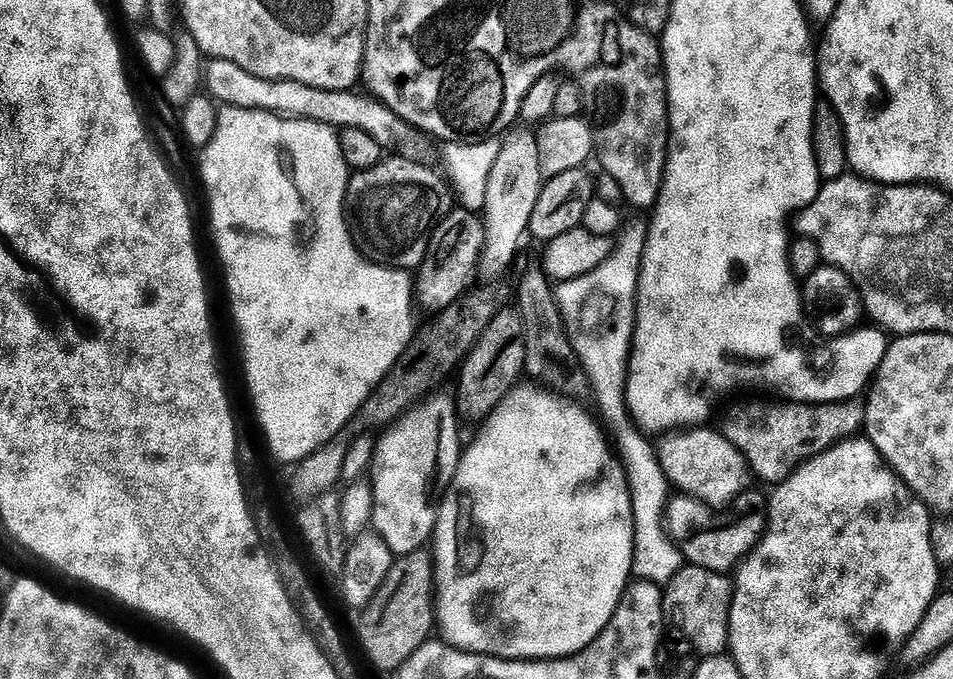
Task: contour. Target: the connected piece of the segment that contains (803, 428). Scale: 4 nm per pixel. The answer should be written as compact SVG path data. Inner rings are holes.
M801 402L802 404L748 404L737 410L733 416L724 420L723 436L731 442L738 451L745 456L751 468L752 475L757 481L765 480L769 486L775 486L791 476L802 464L802 458L813 460L827 448L834 448L837 444L853 439L864 427L864 410L859 403L831 403L817 404Z

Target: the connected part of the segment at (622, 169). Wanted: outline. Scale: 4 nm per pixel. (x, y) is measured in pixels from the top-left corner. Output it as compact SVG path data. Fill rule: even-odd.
M623 22L616 28L616 35L614 35L614 42L620 45L620 80L624 80L624 90L618 94L618 101L620 101L620 113L605 126L599 133L594 136L594 156L595 159L600 159L602 172L614 178L620 187L620 195L624 200L628 199L630 203L636 208L651 209L656 202L656 196L660 192L660 181L664 175L664 161L668 150L668 88L664 85L664 58L662 55L662 44L653 33L644 31L639 28L637 32L632 32L635 24L631 22Z

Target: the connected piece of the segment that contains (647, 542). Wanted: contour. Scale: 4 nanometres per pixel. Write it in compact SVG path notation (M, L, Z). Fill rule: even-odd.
M636 426L614 430L609 434L618 458L627 474L628 490L631 494L632 524L635 530L632 539L632 571L639 580L666 586L685 565L679 548L666 531L667 507L671 489L658 461L657 449Z

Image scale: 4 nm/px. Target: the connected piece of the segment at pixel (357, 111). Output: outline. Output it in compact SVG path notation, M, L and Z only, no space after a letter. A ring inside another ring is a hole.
M215 58L207 61L203 69L203 83L208 84L207 95L213 101L229 108L245 108L246 110L258 110L259 112L270 112L281 118L293 116L296 122L311 122L316 126L333 124L337 130L357 128L372 136L377 142L383 142L388 136L388 114L391 110L379 100L369 98L367 95L355 96L352 92L340 92L330 88L315 88L306 86L299 79L295 80L267 80L258 78L242 66L234 66L234 62L217 60Z

